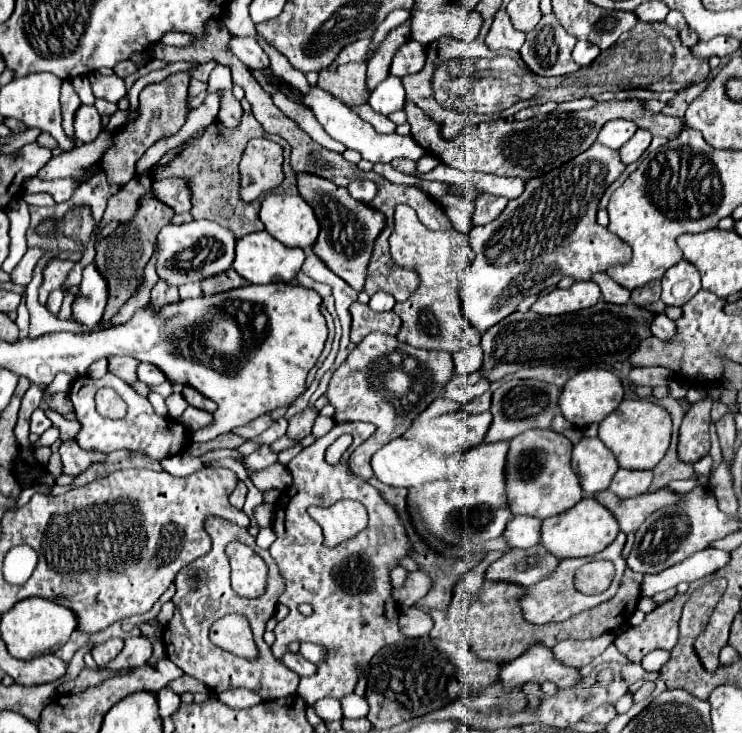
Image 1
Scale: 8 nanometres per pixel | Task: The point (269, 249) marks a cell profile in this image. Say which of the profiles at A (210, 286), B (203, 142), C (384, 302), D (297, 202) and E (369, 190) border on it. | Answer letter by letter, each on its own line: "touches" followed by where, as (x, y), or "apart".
A: touches (239, 274)
B: touches (249, 233)
C: apart
D: touches (282, 242)
E: apart

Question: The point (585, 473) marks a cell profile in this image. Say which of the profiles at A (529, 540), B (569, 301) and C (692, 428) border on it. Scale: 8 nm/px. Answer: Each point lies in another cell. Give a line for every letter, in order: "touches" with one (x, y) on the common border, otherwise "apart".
A: apart
B: apart
C: apart

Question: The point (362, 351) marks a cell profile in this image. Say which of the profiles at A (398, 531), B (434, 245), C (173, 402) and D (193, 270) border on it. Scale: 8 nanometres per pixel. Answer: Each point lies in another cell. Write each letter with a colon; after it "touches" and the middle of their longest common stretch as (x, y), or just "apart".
A: touches (358, 446)
B: touches (421, 348)
C: apart
D: apart

